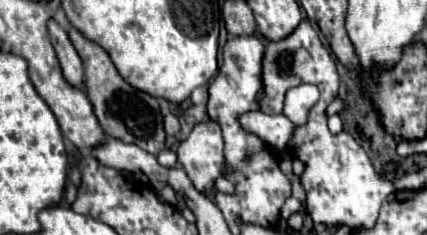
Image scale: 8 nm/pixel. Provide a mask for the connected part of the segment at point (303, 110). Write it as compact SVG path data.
M304 83L304 85L298 85L296 89L290 89L286 93L284 115L290 117L290 121L296 125L304 125L308 111L316 105L318 97L320 97L318 87L310 85L310 83Z

